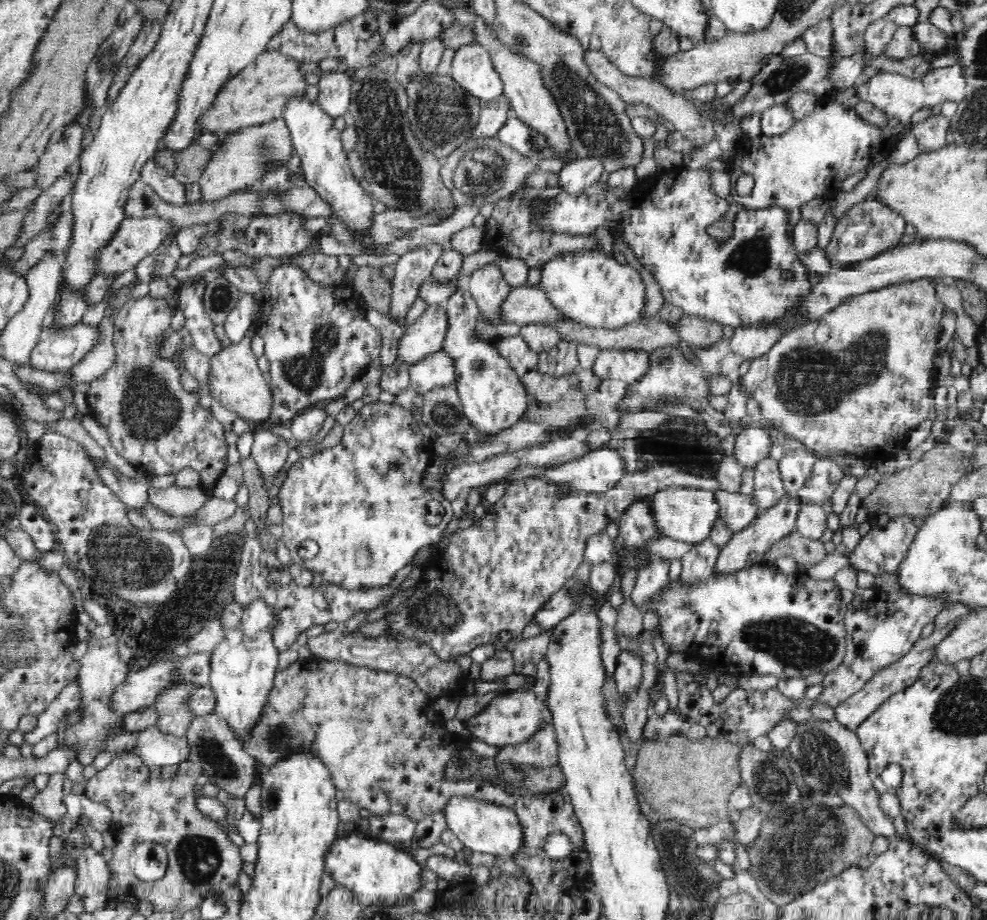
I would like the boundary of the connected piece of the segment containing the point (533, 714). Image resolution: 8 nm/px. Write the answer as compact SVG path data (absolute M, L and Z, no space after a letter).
M519 689L494 698L482 712L464 724L475 740L496 747L518 745L535 737L540 727L543 726L543 713L546 708L544 696L536 694L534 690Z

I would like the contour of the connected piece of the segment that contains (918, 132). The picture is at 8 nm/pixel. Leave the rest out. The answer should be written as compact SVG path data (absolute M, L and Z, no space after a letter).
M930 115L928 118L914 125L911 132L921 151L930 152L942 148L946 144L946 133L949 121L942 115Z

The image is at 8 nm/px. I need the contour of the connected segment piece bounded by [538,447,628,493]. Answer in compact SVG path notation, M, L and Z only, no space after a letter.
M602 448L562 466L540 472L538 479L570 482L576 490L604 493L628 475L627 462L618 451Z

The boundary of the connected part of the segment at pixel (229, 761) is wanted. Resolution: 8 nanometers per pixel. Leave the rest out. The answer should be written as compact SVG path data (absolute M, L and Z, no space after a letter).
M216 713L195 716L186 738L191 749L189 761L200 765L208 781L216 784L219 790L226 790L234 796L244 798L248 790L256 786L256 780L261 780L262 774L258 774L256 769L257 761L243 750L241 742L236 740L234 732L224 718Z

